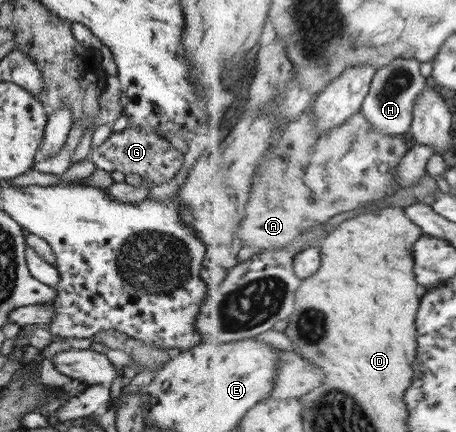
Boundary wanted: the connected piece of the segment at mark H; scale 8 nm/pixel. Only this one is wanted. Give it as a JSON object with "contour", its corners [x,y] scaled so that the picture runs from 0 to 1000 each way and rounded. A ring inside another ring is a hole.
{"contour":[[[871,134],[838,155],[818,181],[816,204],[794,243],[796,262],[820,289],[818,301],[855,315],[899,310],[912,229],[941,190],[941,181],[923,174],[923,144],[917,137]]]}

